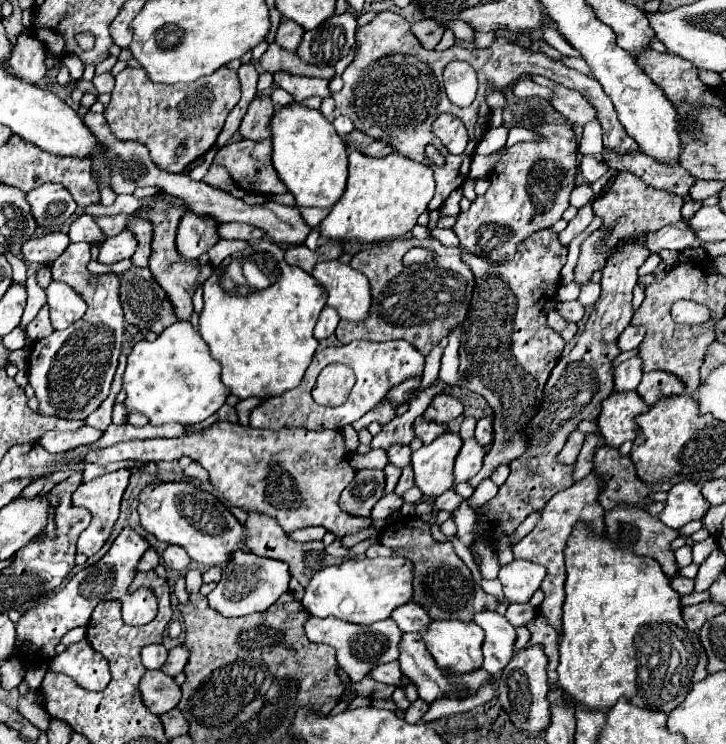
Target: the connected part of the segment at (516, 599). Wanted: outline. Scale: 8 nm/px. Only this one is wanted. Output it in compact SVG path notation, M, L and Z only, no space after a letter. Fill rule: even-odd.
M514 559L500 569L498 579L502 581L506 599L510 599L512 603L526 603L540 587L544 575L546 569L542 565L526 559Z

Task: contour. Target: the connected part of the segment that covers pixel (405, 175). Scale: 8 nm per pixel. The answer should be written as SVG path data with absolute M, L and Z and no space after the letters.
M360 151L350 153L348 187L340 203L330 209L330 215L320 223L320 235L340 241L378 243L390 237L400 237L416 225L416 219L426 211L434 195L434 177L430 165L412 161L400 153L386 157L368 157Z

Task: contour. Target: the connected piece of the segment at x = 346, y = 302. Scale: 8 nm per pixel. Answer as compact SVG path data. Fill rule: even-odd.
M322 261L322 263L314 265L312 277L328 291L328 305L334 307L342 319L360 321L360 319L364 319L364 315L368 315L370 285L368 285L368 279L360 271L356 271L350 265L344 265L340 261Z

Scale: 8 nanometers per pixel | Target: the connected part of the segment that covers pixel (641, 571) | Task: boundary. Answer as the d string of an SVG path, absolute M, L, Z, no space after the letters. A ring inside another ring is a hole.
M578 521L574 525L574 531L566 543L564 555L566 555L566 601L562 607L562 633L564 633L564 637L560 643L560 665L558 665L558 679L560 679L560 685L564 687L564 691L568 691L586 709L598 709L598 711L612 709L620 697L626 697L630 703L644 707L644 709L654 709L654 711L664 711L664 713L670 713L672 709L676 709L686 699L692 685L702 681L708 675L706 673L706 653L704 653L704 647L702 647L698 635L694 631L688 631L688 627L682 619L680 595L670 587L670 579L662 571L660 563L652 557L636 555L630 549L620 549L606 533L596 535L582 521Z

